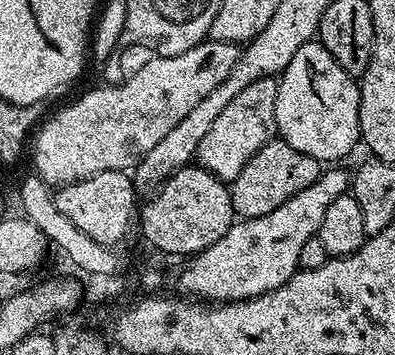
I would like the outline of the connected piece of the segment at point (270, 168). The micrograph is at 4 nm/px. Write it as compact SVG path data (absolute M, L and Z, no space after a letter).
M276 136L266 142L241 168L241 172L230 183L231 203L240 219L256 218L273 212L273 208L281 208L289 196L297 196L301 188L309 188L316 182L321 173L321 163L313 156L305 156L305 152L297 152L293 144Z

